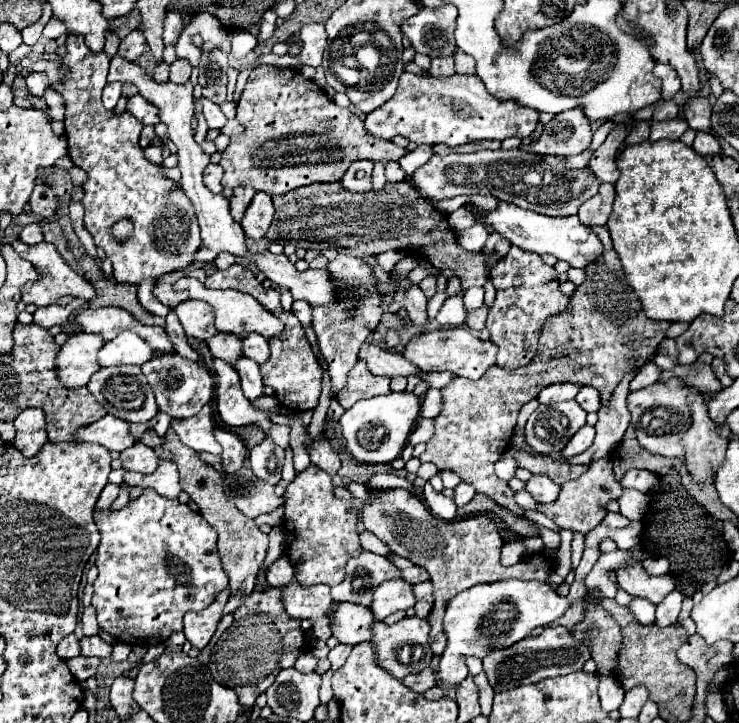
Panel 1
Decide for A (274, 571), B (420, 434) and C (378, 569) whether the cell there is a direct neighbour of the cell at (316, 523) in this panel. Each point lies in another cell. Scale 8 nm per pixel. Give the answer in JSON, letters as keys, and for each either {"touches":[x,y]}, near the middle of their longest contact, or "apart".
{"A":{"touches":[291,563]},"B":"apart","C":{"touches":[344,568]}}

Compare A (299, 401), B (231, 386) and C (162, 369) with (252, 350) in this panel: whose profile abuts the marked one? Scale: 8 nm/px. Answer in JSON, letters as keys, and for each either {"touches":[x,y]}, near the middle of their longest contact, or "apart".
{"A":{"touches":[268,354]},"B":"apart","C":"apart"}

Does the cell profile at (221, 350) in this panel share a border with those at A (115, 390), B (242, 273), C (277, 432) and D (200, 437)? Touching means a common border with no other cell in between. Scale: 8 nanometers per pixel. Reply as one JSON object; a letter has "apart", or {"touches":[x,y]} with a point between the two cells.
{"A":"apart","B":"apart","C":"apart","D":"apart"}

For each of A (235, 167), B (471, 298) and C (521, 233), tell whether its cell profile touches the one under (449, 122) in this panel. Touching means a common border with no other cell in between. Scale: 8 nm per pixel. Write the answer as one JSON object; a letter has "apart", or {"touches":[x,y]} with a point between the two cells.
{"A":{"touches":[371,133]},"B":"apart","C":"apart"}

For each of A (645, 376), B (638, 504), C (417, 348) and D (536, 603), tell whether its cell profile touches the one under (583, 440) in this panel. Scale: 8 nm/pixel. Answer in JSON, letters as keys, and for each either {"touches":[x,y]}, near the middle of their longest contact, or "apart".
{"A":"apart","B":"apart","C":"apart","D":"apart"}

